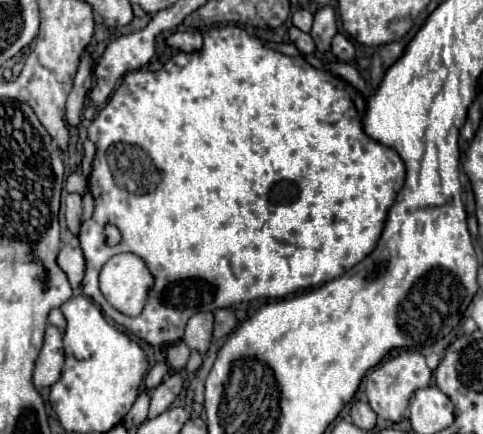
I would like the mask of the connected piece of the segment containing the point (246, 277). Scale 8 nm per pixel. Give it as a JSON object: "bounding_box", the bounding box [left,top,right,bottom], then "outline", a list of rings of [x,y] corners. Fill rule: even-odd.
{"bounding_box":[78,25,404,349],"outline":[[[222,25],[214,27],[210,31],[202,33],[204,43],[200,51],[192,53],[178,53],[174,55],[160,71],[134,71],[128,73],[120,87],[110,97],[108,105],[96,115],[92,125],[88,127],[88,139],[96,145],[96,159],[92,163],[92,175],[88,179],[88,189],[94,195],[94,217],[86,223],[82,223],[78,239],[84,251],[86,259],[86,275],[82,281],[82,291],[92,297],[96,305],[102,307],[102,311],[114,319],[118,325],[124,325],[128,331],[138,335],[140,339],[148,341],[156,349],[160,345],[172,345],[174,341],[182,339],[186,321],[200,311],[216,311],[220,307],[238,305],[244,301],[252,301],[258,297],[286,297],[296,291],[304,291],[310,287],[320,287],[326,281],[332,281],[340,275],[344,275],[348,269],[352,269],[356,263],[360,263],[378,243],[378,237],[382,233],[386,213],[396,199],[396,193],[404,185],[404,161],[400,155],[368,137],[362,129],[362,115],[366,111],[366,99],[360,91],[354,91],[352,87],[346,87],[346,81],[330,75],[324,69],[312,67],[302,57],[288,57],[284,53],[278,53],[270,47],[266,47],[266,41],[250,35],[246,29],[238,25]],[[104,225],[116,225],[120,229],[120,243],[114,247],[108,247]],[[118,253],[136,253],[140,255],[148,269],[154,273],[154,287],[148,295],[148,303],[144,311],[138,317],[126,317],[120,311],[110,311],[108,301],[98,289],[98,273],[102,265]]]}

